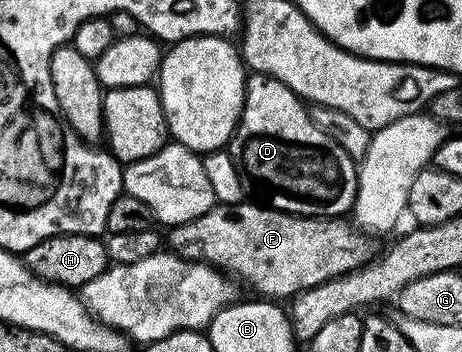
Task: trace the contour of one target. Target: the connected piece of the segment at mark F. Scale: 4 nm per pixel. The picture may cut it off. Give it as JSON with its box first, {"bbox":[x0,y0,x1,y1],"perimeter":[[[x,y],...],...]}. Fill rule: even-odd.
{"bbox":[169,199,376,299],"perimeter":[[[249,199],[240,200],[235,205],[216,203],[204,215],[183,225],[173,226],[169,230],[169,248],[186,261],[200,261],[204,265],[213,265],[215,269],[239,282],[247,281],[258,292],[255,294],[266,299],[293,298],[305,289],[322,285],[331,281],[333,277],[342,277],[364,267],[376,256],[375,238],[355,227],[349,220],[301,217],[299,213],[285,213],[265,203],[257,204],[253,205]]]}

